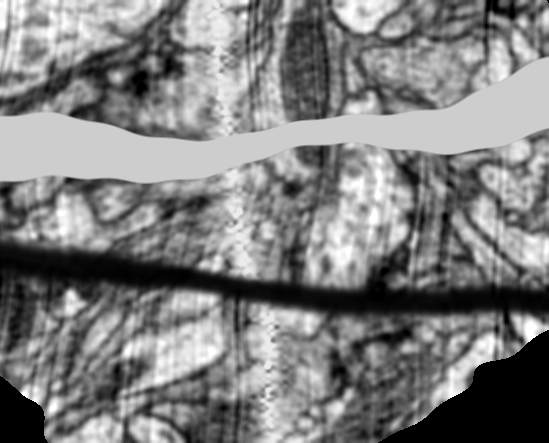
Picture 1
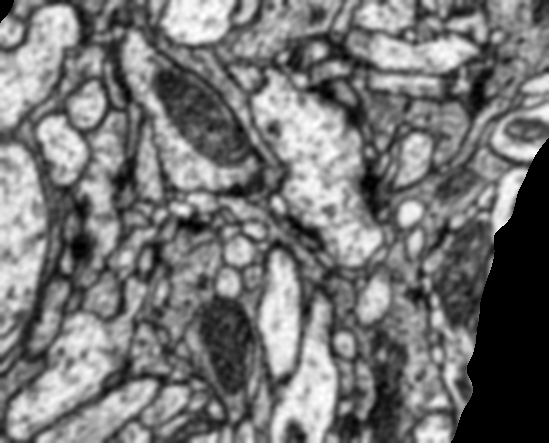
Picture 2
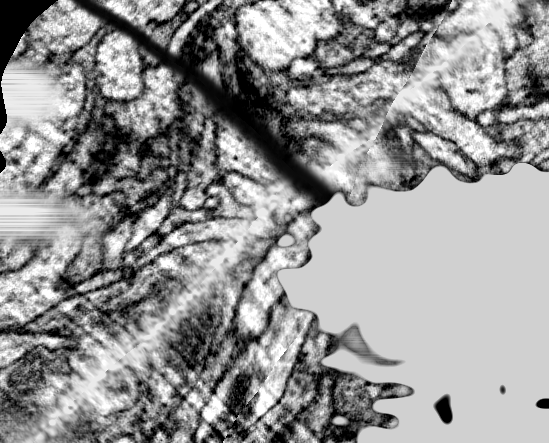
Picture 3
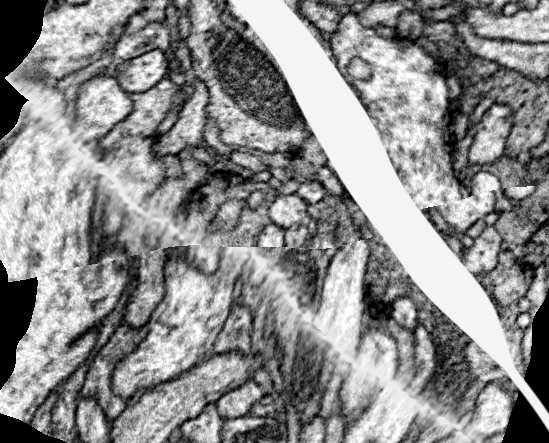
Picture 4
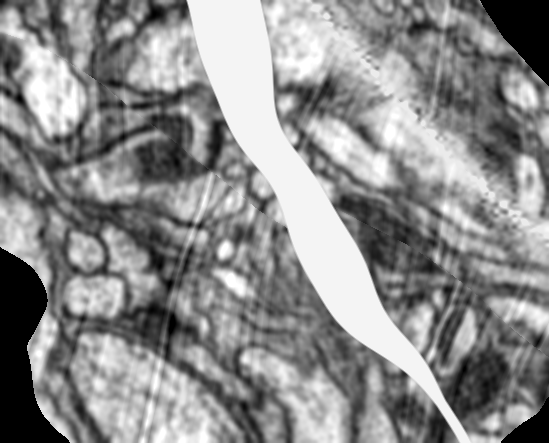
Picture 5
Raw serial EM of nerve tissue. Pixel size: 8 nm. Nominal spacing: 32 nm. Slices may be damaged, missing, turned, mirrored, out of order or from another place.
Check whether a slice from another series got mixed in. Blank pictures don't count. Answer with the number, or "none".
none

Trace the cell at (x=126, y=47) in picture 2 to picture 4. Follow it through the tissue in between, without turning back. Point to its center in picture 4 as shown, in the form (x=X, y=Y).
(x=249, y=98)

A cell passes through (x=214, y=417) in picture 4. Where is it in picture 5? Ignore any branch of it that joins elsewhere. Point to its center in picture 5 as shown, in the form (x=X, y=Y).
(x=410, y=402)

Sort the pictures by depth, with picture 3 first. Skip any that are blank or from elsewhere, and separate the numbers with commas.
3, 5, 2, 1, 4

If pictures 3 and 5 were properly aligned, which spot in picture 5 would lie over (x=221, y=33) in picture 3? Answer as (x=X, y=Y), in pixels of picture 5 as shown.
(x=65, y=156)

